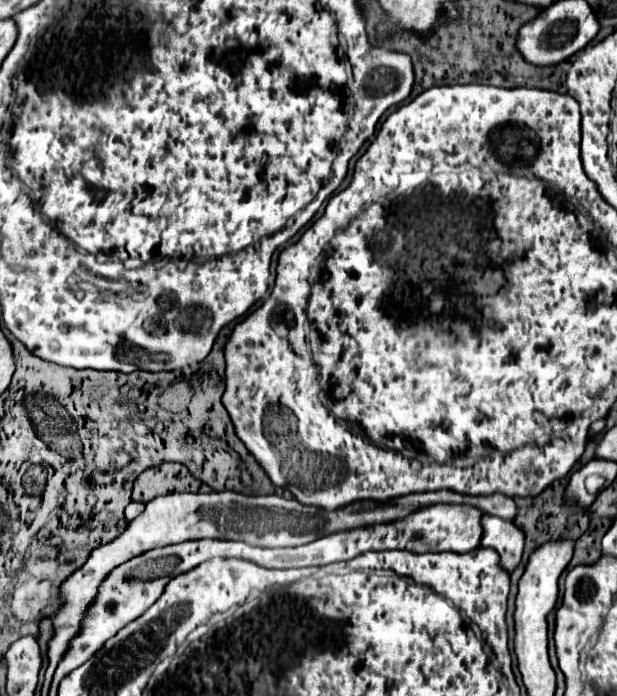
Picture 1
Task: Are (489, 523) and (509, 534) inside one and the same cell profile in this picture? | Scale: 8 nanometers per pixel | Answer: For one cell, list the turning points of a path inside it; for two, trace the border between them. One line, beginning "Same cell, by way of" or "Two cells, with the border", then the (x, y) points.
Same cell, by way of (501, 528)

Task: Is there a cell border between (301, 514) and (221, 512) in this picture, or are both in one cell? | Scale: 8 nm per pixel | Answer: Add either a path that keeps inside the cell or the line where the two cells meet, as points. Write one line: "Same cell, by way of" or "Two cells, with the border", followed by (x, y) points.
Same cell, by way of (261, 512)

